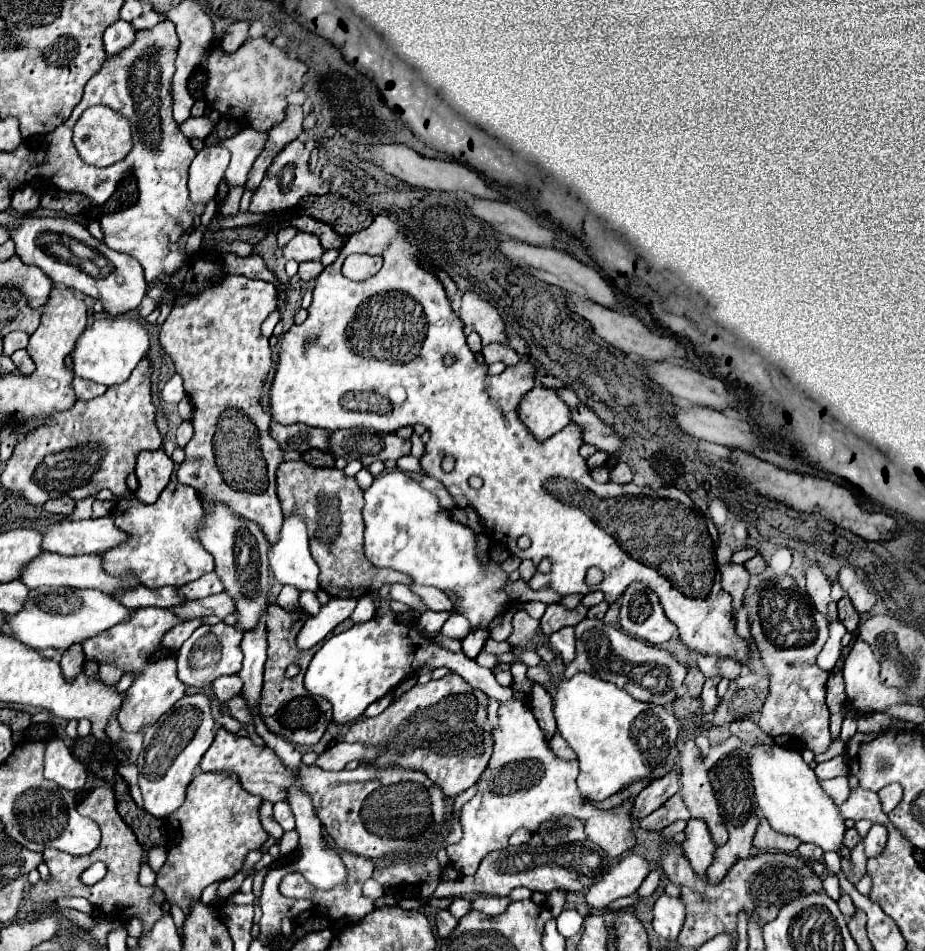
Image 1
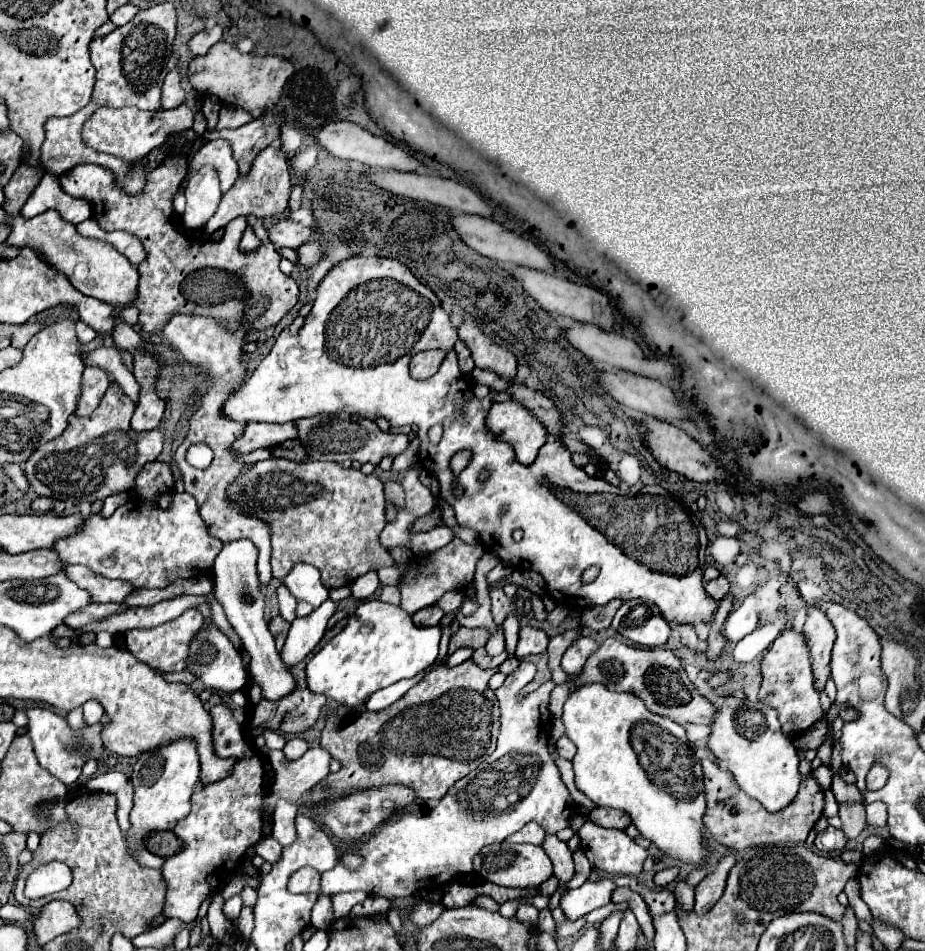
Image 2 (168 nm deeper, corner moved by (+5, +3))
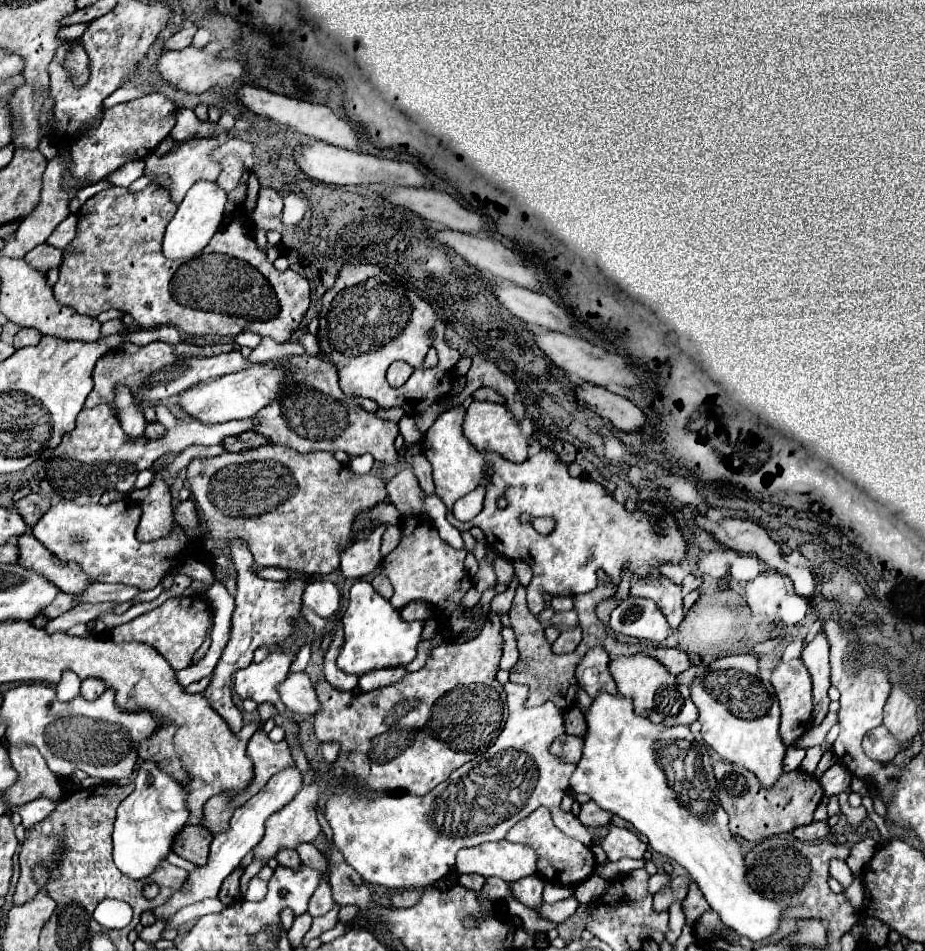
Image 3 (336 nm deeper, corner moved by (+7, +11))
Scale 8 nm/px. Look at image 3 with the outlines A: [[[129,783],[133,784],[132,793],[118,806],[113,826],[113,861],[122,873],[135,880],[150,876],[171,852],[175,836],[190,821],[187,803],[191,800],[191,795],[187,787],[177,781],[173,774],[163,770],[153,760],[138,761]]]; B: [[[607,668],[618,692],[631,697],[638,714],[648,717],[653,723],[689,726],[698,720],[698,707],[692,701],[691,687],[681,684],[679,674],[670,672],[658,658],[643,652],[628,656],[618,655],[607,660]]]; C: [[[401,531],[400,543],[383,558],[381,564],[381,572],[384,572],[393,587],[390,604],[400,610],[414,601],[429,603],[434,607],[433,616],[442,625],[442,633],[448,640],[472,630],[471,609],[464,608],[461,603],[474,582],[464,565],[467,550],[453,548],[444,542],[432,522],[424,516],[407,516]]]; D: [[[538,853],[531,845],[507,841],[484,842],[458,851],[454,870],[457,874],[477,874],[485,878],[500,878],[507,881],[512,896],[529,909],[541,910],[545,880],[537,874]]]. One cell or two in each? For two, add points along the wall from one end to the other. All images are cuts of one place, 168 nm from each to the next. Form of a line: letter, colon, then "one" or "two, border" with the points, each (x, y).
A: one
B: one
C: one
D: two, border (536, 874), (523, 876), (518, 880), (508, 883)

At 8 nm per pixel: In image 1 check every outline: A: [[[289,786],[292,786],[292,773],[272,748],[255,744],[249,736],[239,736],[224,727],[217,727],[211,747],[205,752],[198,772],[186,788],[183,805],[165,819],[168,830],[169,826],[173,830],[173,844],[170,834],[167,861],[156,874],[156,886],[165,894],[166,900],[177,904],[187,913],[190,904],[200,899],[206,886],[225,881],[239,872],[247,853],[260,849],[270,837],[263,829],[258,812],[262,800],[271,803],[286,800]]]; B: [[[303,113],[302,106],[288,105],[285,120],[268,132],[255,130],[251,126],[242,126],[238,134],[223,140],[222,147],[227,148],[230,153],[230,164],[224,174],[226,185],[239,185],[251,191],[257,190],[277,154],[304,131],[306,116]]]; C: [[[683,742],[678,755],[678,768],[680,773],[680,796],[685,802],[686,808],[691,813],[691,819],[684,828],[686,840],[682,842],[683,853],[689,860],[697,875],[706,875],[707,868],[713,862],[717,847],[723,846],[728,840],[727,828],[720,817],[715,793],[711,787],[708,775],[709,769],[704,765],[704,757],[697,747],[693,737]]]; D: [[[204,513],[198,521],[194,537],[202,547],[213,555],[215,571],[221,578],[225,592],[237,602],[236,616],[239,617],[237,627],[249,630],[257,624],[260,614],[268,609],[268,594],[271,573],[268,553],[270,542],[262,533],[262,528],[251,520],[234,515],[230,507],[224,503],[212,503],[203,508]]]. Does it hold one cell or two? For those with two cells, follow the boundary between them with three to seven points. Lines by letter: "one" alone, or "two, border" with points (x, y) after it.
A: two, border (198, 772), (216, 771), (231, 774), (244, 789), (258, 795), (262, 799)
B: two, border (267, 132), (264, 145), (248, 171), (248, 177), (244, 186)
C: two, border (692, 817), (700, 817), (702, 819), (707, 826), (712, 841), (717, 846)
D: one

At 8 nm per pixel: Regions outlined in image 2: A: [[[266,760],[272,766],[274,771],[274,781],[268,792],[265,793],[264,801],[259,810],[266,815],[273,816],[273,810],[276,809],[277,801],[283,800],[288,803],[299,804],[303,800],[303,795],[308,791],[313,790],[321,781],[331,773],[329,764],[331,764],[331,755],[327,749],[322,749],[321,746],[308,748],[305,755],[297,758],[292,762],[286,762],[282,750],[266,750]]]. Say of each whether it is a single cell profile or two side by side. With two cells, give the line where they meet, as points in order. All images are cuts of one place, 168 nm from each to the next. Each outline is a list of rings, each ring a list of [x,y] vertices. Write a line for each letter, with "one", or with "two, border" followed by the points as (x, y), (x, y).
A: one

